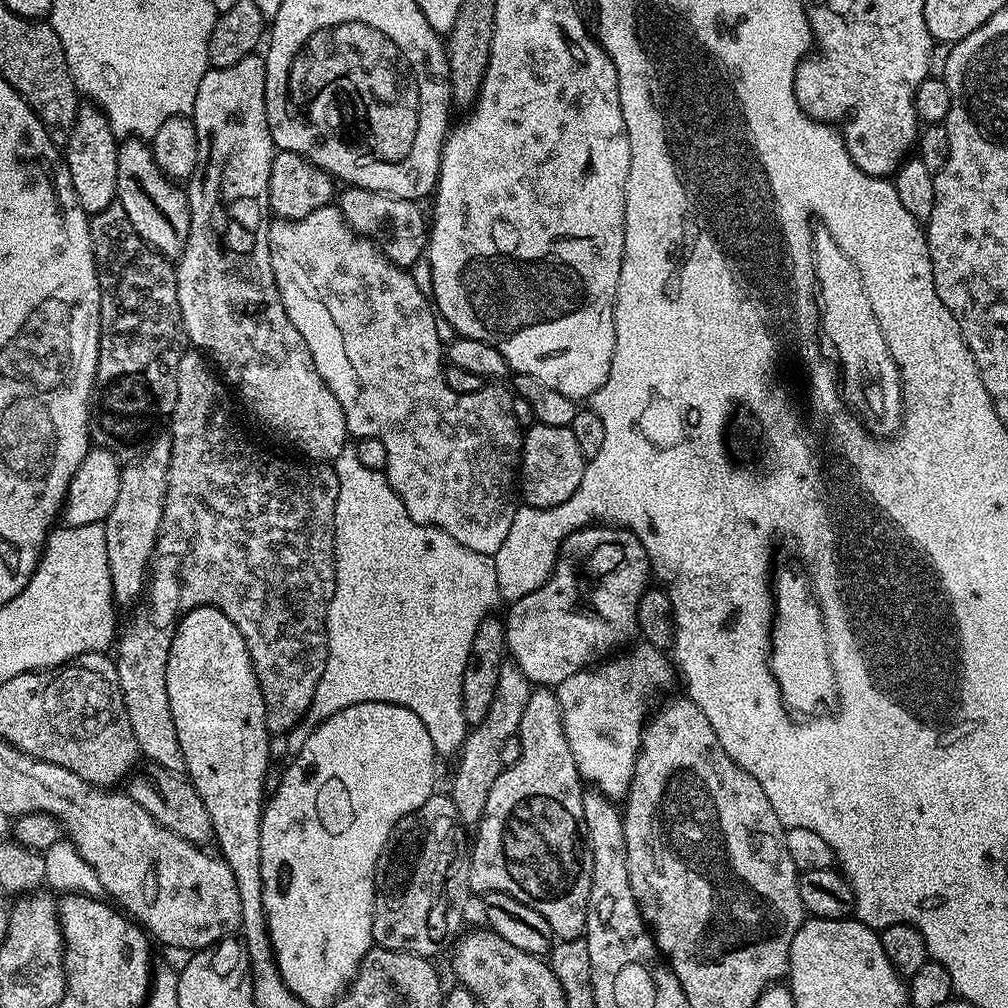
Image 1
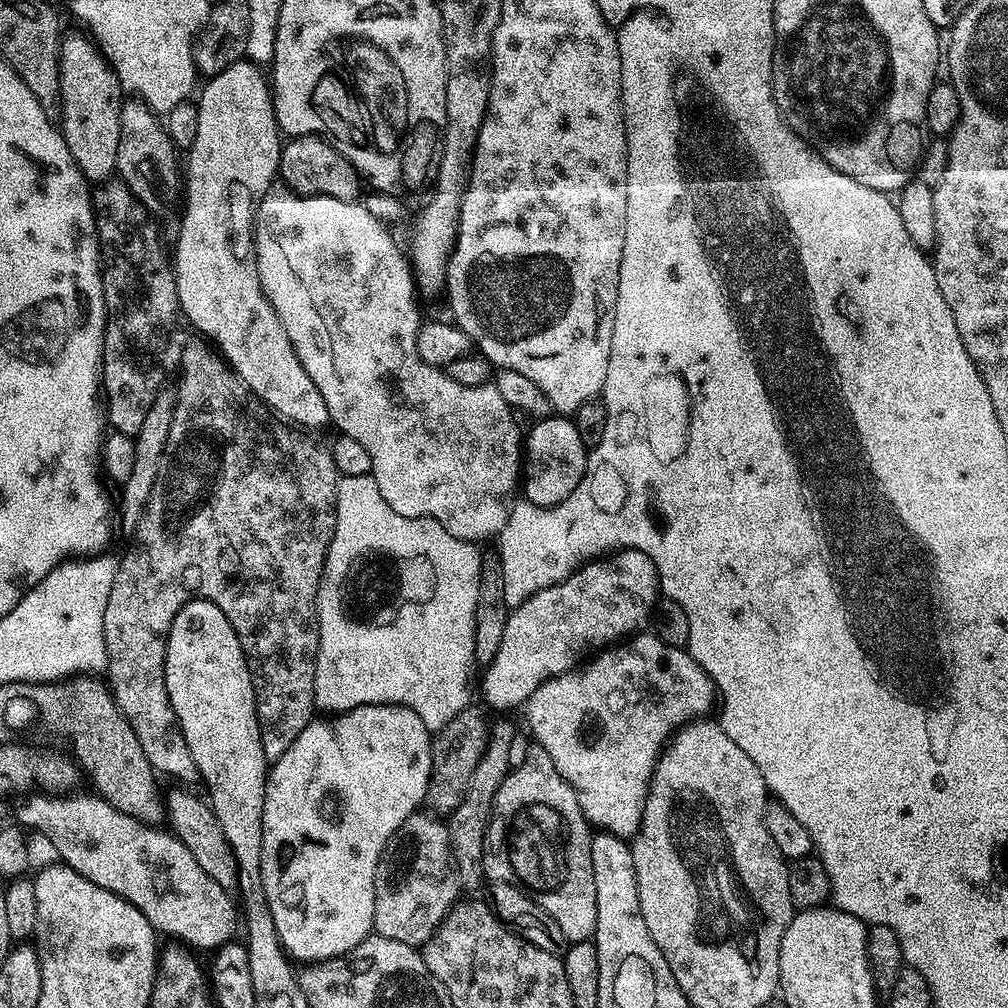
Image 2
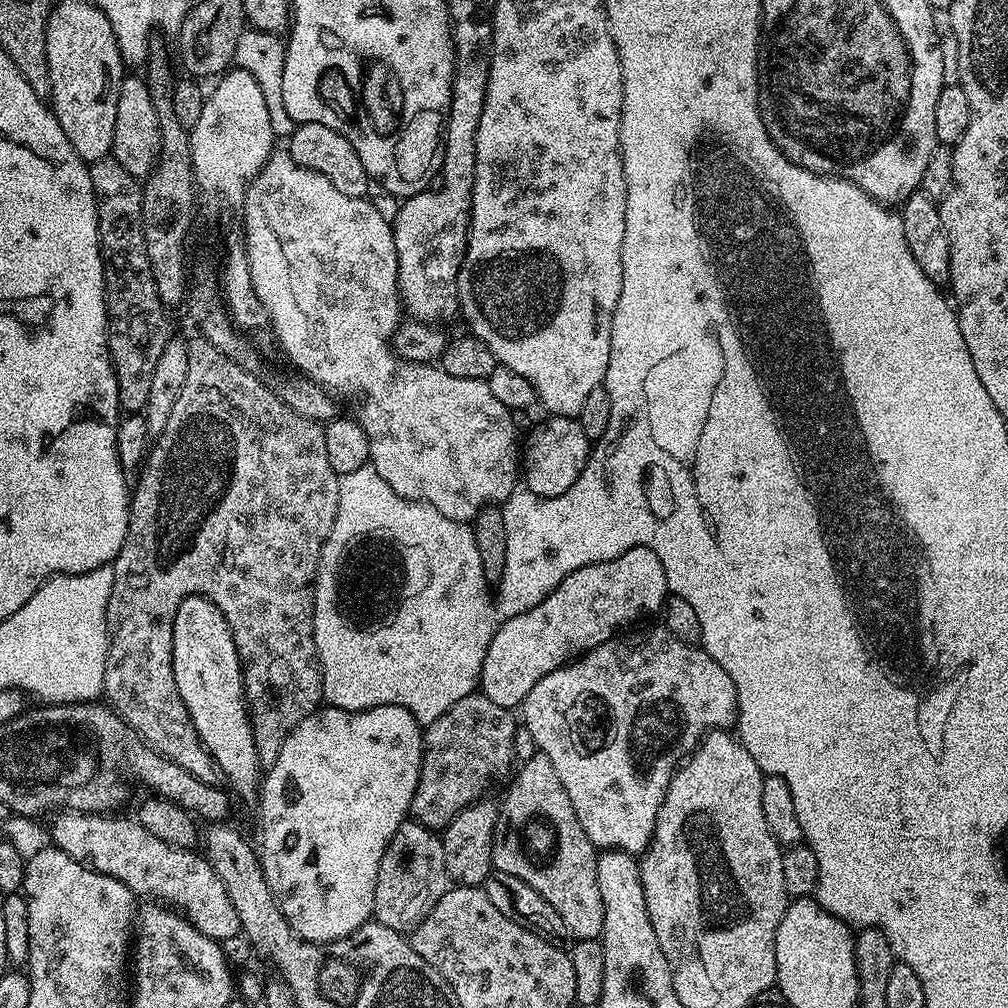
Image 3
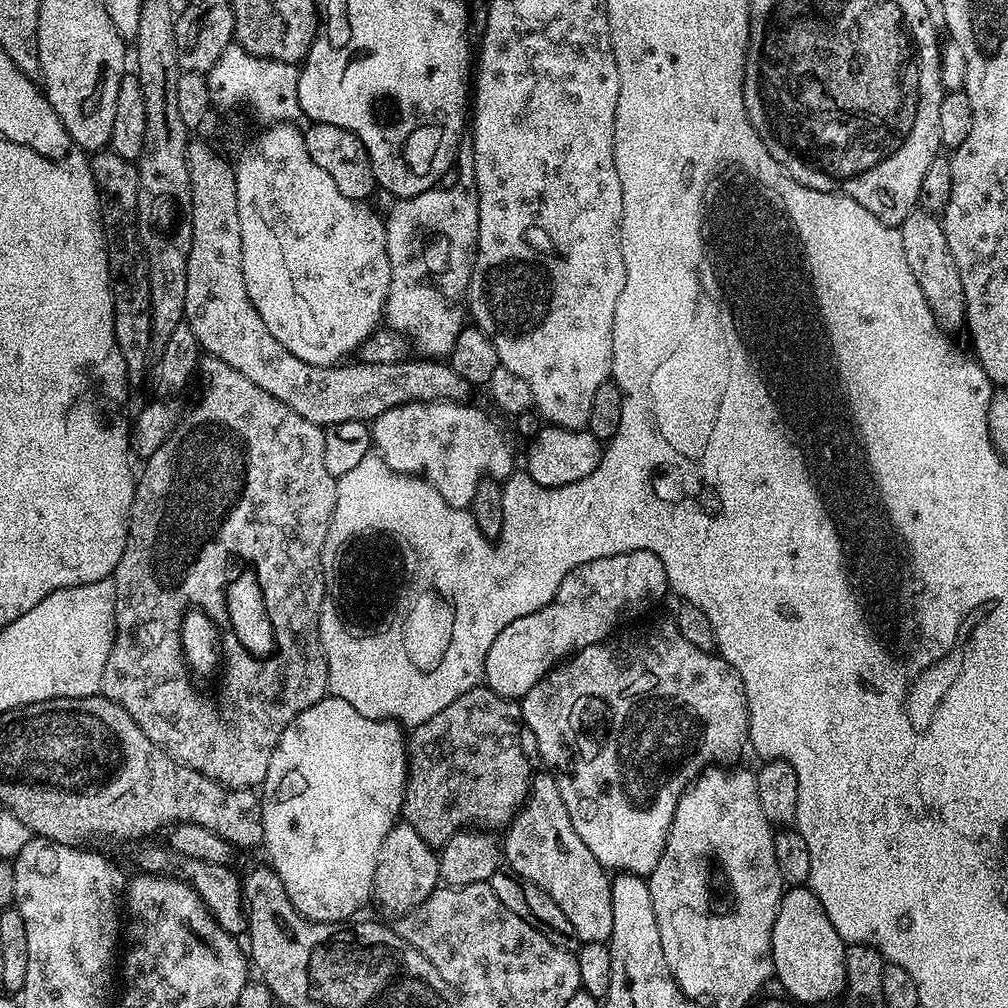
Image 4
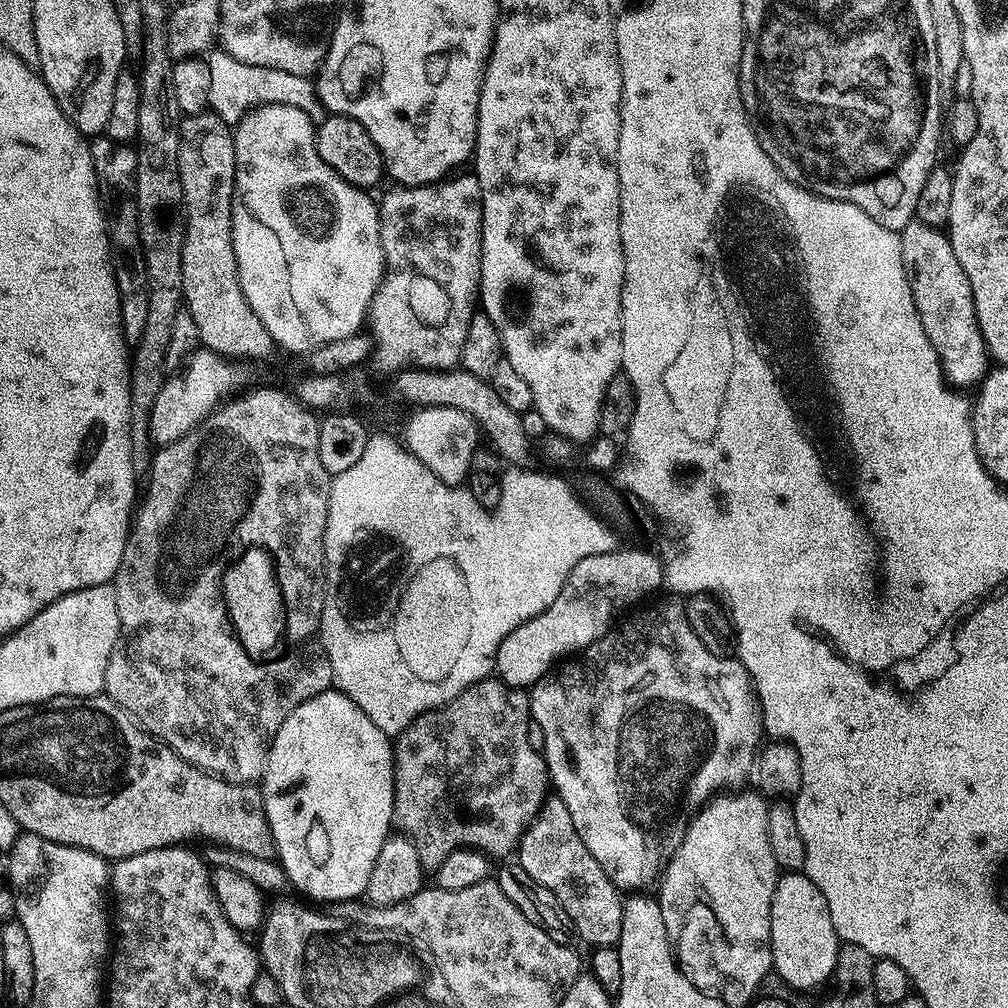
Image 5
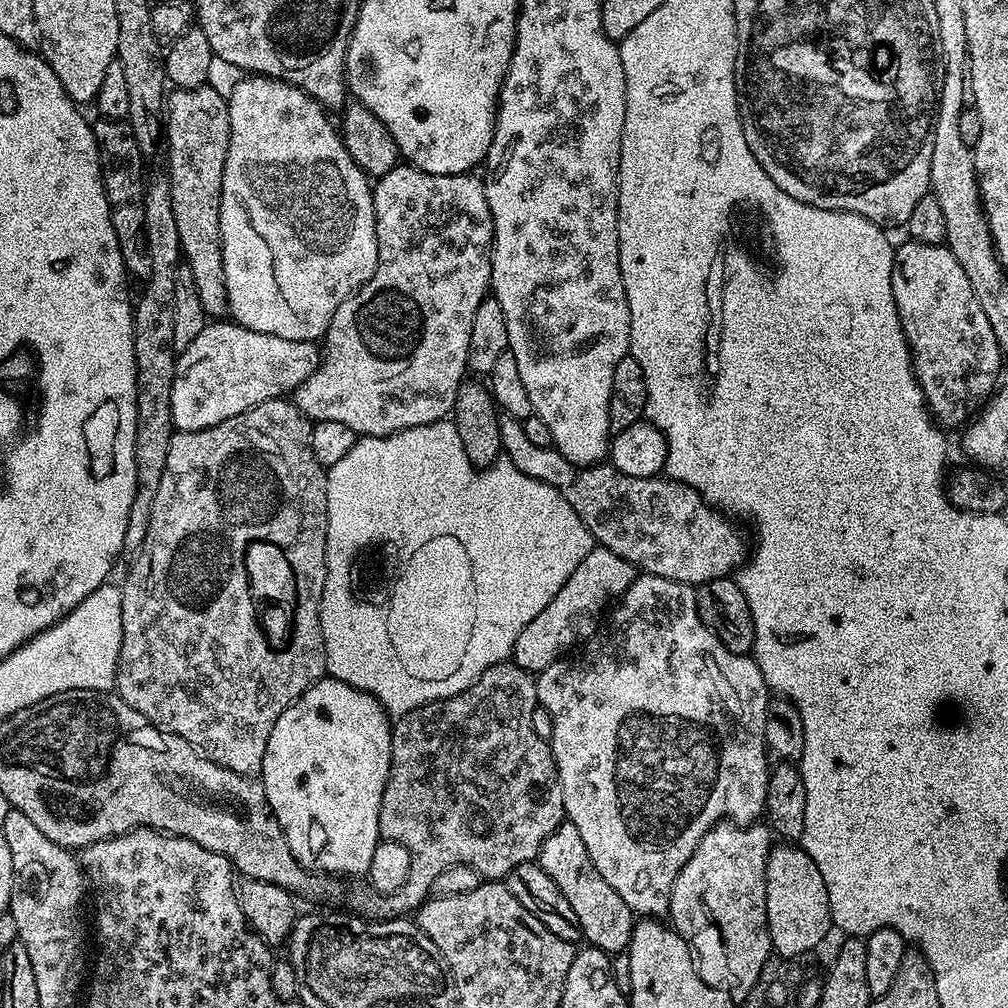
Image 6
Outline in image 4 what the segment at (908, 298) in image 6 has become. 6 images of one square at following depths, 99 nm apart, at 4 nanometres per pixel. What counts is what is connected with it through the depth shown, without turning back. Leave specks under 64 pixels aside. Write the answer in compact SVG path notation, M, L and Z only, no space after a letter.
M914 210L898 227L906 266L910 266L910 274L914 274L914 282L918 282L922 298L928 303L937 324L948 334L959 328L961 331L966 324L966 298L954 254L950 254L950 246L946 242L943 223L933 213Z

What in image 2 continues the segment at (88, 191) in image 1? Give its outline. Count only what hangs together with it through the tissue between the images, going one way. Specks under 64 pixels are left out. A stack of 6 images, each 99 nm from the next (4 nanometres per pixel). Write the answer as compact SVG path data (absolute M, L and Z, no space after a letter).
M72 36L69 40L67 37L60 46L62 131L66 146L70 146L70 154L78 170L82 170L84 179L103 182L113 179L116 170L122 89L112 73L111 65L100 55L99 49L84 40L78 36Z

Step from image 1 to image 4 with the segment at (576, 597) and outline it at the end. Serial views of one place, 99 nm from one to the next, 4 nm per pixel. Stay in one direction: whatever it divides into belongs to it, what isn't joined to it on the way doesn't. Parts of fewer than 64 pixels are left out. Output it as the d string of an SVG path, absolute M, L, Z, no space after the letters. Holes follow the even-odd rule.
M623 552L594 558L594 562L572 568L570 574L562 578L562 586L558 586L549 604L534 610L534 614L514 618L514 622L494 638L484 667L487 688L507 700L519 701L561 662L586 646L609 639L611 632L608 631L619 622L623 612L640 612L647 604L656 604L664 595L669 595L662 558L651 554L648 560L652 560L652 564L628 564L628 552ZM608 557L624 560L624 564L620 564L620 568L616 568L616 564L608 568Z

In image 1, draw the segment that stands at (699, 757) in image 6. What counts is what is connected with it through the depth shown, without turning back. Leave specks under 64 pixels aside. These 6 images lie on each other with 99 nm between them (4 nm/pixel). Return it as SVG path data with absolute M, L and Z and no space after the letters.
M641 643L639 647L629 647L595 666L583 668L578 674L570 674L566 682L557 684L554 688L560 703L566 742L570 742L570 754L574 754L574 762L580 772L581 781L593 780L596 783L593 784L595 791L613 802L623 801L632 785L634 766L644 737L646 717L649 715L648 703L655 698L656 692L671 686L672 672L674 676L673 661L669 657L668 661L664 657L667 655L661 649L653 648L651 644L646 643Z

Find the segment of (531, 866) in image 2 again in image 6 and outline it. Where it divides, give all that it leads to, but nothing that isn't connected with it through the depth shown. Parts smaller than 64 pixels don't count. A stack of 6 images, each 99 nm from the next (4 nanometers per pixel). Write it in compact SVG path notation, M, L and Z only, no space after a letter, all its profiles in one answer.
M570 822L559 824L546 838L540 847L538 863L550 878L554 878L554 886L562 890L562 898L570 902L574 914L578 917L581 937L591 947L601 948L604 952L615 954L625 951L632 941L632 925L634 913L626 902L618 895L618 890L598 874L598 866L594 866L594 858L590 858L590 850L586 850L586 842L582 842L582 834L578 834L578 826Z

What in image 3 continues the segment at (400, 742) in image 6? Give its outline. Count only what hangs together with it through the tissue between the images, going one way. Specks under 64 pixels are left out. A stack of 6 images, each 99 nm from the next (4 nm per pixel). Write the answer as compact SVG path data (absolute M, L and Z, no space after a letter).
M477 690L472 695L462 698L462 702L454 702L454 706L450 706L450 710L442 714L442 718L438 718L423 729L424 757L411 811L416 823L424 824L433 830L447 828L448 823L462 809L475 804L487 793L484 791L487 790L491 780L509 775L508 767L514 764L512 747L518 727L517 717L515 720L512 715L513 709L498 706L498 702L490 702L490 698L486 698L483 692Z

